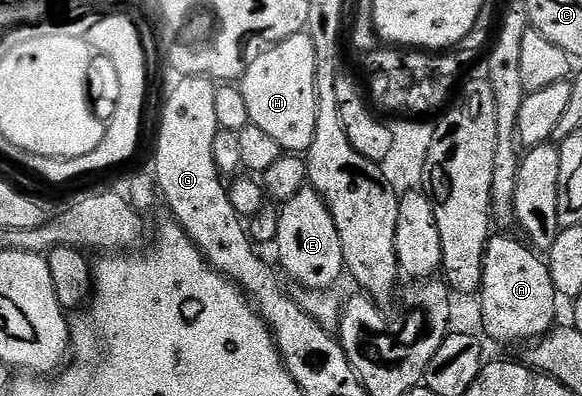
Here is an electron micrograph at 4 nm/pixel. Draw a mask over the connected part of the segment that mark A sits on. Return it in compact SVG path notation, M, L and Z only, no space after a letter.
M495 235L487 242L483 260L483 288L479 290L477 300L479 313L483 316L483 329L493 340L530 343L544 333L550 333L556 324L557 294L546 260L516 237Z

